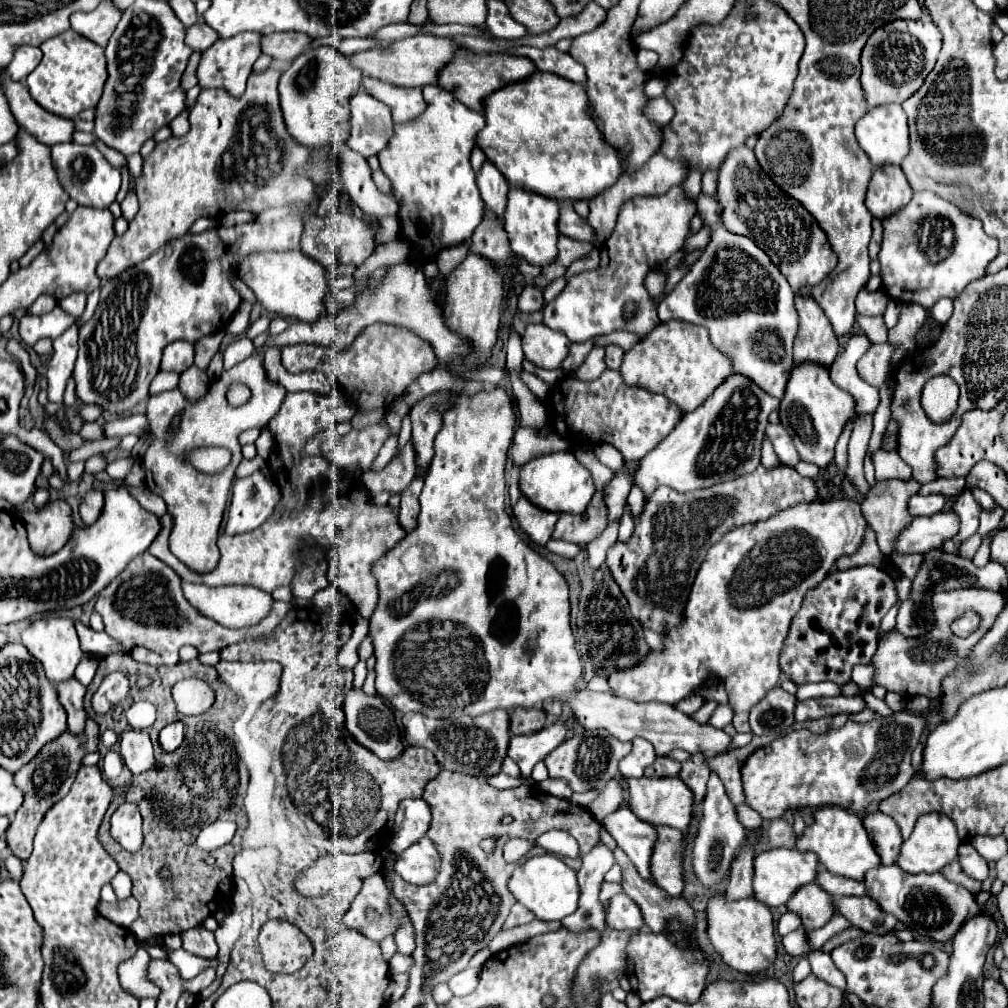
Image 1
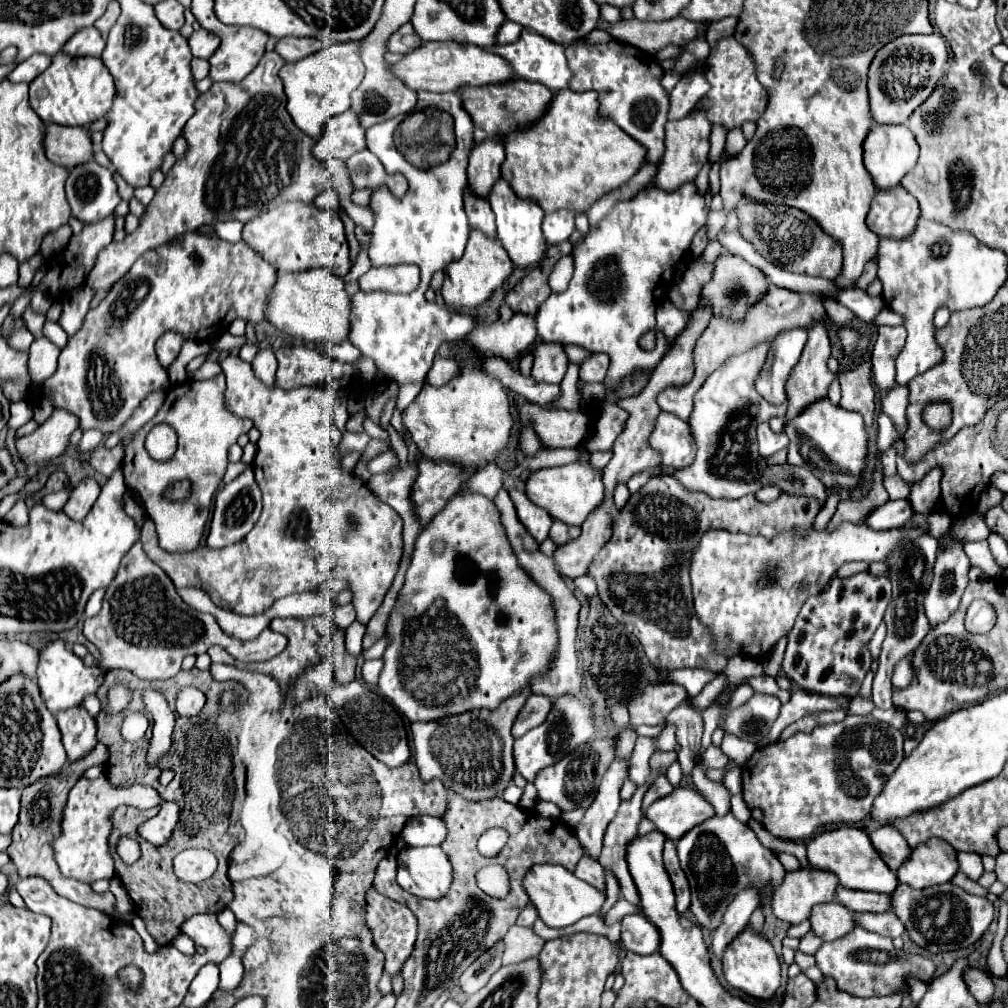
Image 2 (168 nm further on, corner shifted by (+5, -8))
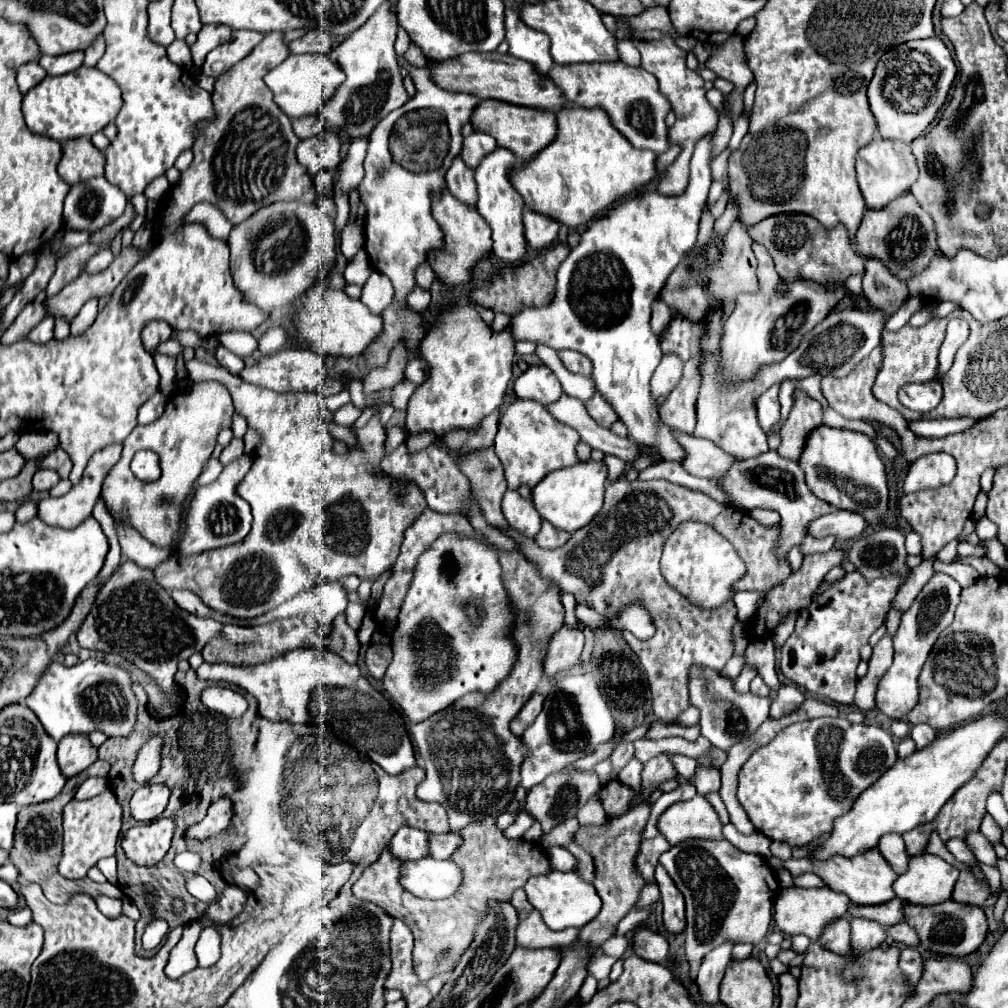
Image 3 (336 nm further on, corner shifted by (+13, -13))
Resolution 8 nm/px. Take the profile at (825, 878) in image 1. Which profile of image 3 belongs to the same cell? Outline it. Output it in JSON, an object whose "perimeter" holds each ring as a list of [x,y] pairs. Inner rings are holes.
{"perimeter":[[[892,898],[890,902],[884,904],[874,904],[874,906],[858,906],[858,904],[850,904],[848,906],[848,916],[852,918],[868,918],[874,920],[878,924],[882,924],[884,928],[900,922],[902,916],[902,900],[900,898]]]}

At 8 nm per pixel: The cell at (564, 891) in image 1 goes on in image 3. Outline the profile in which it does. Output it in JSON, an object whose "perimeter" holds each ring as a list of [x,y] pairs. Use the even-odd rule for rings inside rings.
{"perimeter":[[[550,872],[548,876],[530,876],[530,880],[524,884],[524,892],[528,896],[528,902],[542,914],[544,922],[552,930],[564,930],[564,928],[582,928],[588,924],[602,908],[602,900],[596,892],[596,888],[584,880],[580,880],[574,872]]]}

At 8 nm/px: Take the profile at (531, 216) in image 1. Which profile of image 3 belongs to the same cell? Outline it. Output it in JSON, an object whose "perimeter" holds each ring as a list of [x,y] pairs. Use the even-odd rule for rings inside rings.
{"perimeter":[[[496,148],[496,152],[488,154],[482,164],[476,168],[476,184],[478,184],[478,214],[486,220],[486,224],[492,230],[494,248],[492,252],[506,264],[516,264],[526,254],[526,238],[524,238],[524,200],[522,196],[512,188],[508,180],[508,168],[516,164],[516,156],[506,148]]]}

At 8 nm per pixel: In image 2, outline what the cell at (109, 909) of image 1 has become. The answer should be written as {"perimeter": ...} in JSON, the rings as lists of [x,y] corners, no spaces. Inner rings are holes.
{"perimeter":[[[98,743],[96,749],[90,755],[86,755],[84,759],[74,763],[74,771],[72,771],[72,765],[68,763],[60,775],[54,775],[50,779],[42,779],[42,781],[34,783],[34,785],[26,787],[22,791],[20,819],[18,819],[18,823],[16,823],[14,831],[12,831],[12,845],[8,847],[8,855],[10,855],[12,863],[16,865],[20,877],[42,877],[42,879],[46,879],[52,885],[54,891],[58,891],[58,895],[62,895],[62,897],[66,897],[66,899],[70,899],[74,903],[80,903],[84,907],[94,907],[98,911],[114,915],[114,901],[116,901],[114,895],[110,891],[96,893],[90,883],[64,877],[60,873],[56,861],[54,861],[54,851],[52,851],[52,843],[54,843],[56,835],[60,835],[62,811],[64,811],[64,801],[68,799],[68,791],[74,787],[74,783],[84,775],[84,771],[88,767],[106,765],[108,757],[110,757],[108,747]]]}

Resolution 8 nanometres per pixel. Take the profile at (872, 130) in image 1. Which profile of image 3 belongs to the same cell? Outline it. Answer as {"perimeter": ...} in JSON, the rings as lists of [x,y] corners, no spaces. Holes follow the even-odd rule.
{"perimeter":[[[874,138],[870,144],[858,150],[856,172],[858,172],[858,184],[862,190],[862,196],[870,210],[884,208],[884,204],[904,194],[918,178],[918,166],[910,152],[910,146],[902,140],[884,140],[884,138]]]}

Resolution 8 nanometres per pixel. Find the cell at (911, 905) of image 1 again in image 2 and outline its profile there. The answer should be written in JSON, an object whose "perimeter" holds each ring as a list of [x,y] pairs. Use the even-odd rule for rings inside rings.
{"perimeter":[[[902,883],[894,891],[892,909],[896,915],[900,915],[900,921],[906,925],[910,939],[918,947],[928,949],[930,953],[958,951],[970,947],[984,935],[984,931],[994,919],[994,905],[986,897],[970,895],[952,883],[928,887],[922,891],[916,891]]]}

